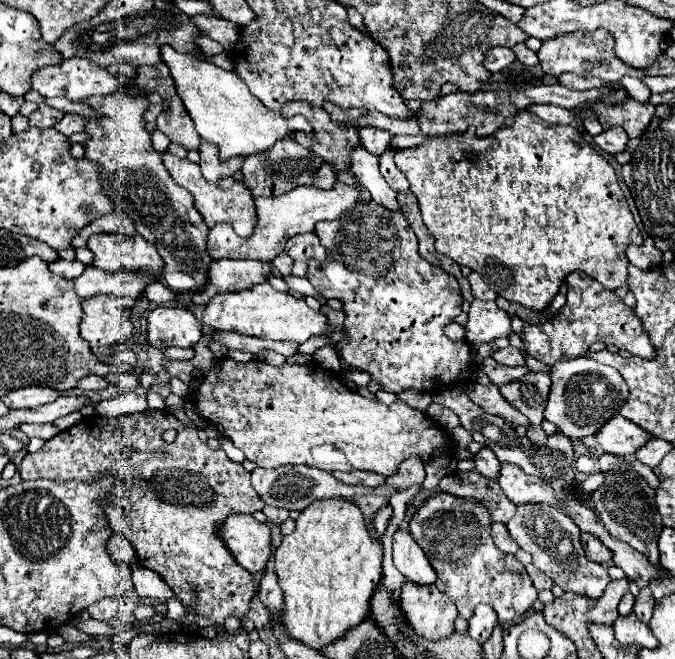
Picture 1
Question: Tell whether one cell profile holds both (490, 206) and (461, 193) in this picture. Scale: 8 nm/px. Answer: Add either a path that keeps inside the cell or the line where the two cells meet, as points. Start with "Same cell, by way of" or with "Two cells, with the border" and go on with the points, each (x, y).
Same cell, by way of (475, 199)

